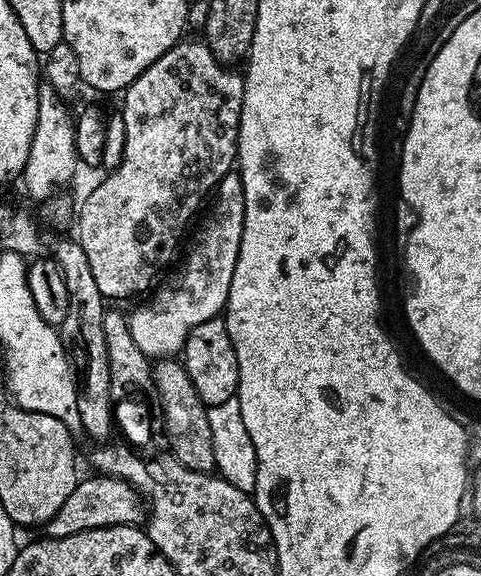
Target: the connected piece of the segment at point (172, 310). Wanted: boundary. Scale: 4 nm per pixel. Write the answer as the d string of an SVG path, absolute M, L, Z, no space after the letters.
M231 169L221 179L213 199L214 204L194 239L194 248L179 265L178 272L158 292L155 290L147 303L142 303L134 312L129 312L132 341L136 341L136 345L140 345L140 349L148 357L177 356L186 345L188 333L192 333L196 325L215 318L225 308L232 285L232 273L240 253L246 212L244 185L237 170Z

